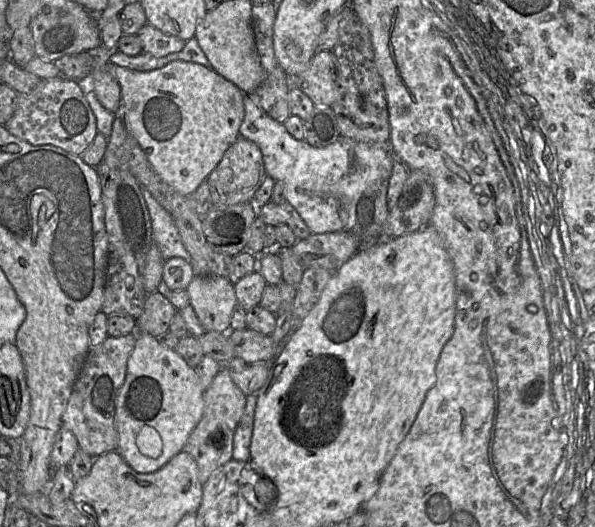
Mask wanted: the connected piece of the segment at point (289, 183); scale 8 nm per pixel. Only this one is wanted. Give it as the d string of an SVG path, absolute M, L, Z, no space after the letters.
M244 95L245 116L240 135L256 143L263 155L268 176L284 184L284 195L307 224L312 234L351 232L359 242L376 238L389 214L387 191L394 158L389 141L386 143L358 142L345 136L324 148L309 145L306 140L296 140L280 123L267 115L249 95Z

